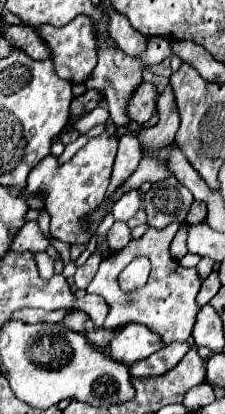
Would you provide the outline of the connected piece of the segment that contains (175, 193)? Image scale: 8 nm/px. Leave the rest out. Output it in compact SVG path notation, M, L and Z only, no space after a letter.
M167 177L165 181L153 183L142 200L142 208L147 214L147 223L163 229L171 221L185 221L185 215L193 203L193 195L189 189L181 187L175 177Z

